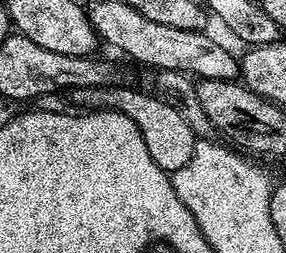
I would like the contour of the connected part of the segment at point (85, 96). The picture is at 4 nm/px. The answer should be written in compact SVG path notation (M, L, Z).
M124 84L106 87L78 87L69 91L68 98L78 107L75 108L78 110L116 111L126 114L138 126L150 158L154 159L163 172L171 174L182 169L193 157L198 139L190 128L190 124L186 122L184 113L153 93L146 94L128 87Z

